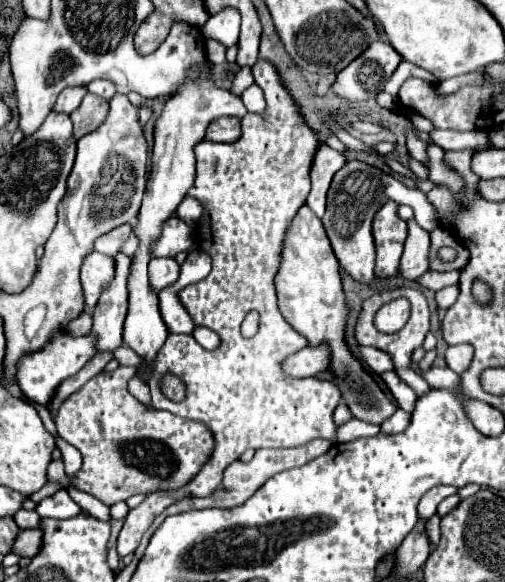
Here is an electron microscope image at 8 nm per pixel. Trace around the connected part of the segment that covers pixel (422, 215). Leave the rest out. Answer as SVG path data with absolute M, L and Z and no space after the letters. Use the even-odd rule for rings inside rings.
M347 161L339 173L335 173L331 181L331 189L327 193L327 211L325 217L321 219L327 231L327 237L331 241L331 247L339 259L341 269L345 269L355 281L369 283L373 281L373 265L375 265L375 245L373 245L373 233L371 233L371 223L375 213L387 203L393 201L397 205L409 205L415 211L417 223L425 229L431 231L435 229L435 213L425 197L425 193L417 189L405 187L401 181L395 177L383 173L381 169L367 165L363 161Z

